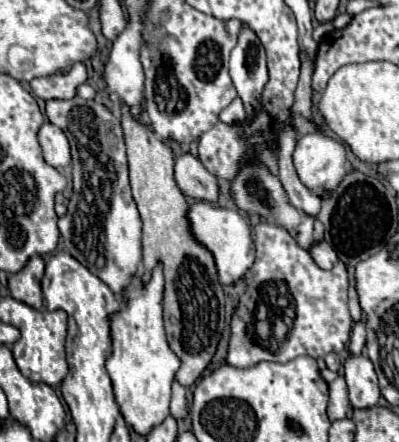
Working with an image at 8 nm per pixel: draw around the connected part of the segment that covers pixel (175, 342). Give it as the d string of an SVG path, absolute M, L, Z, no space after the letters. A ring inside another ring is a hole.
M127 108L121 112L123 132L129 158L129 180L133 198L143 222L143 274L141 282L151 278L155 262L163 264L165 292L163 292L163 310L165 310L165 332L167 342L175 356L181 360L181 368L175 380L189 388L201 372L211 362L219 338L225 330L225 294L217 278L215 262L209 250L199 246L189 234L185 220L187 202L175 184L173 178L173 152L159 140L145 124L137 122ZM183 302L183 312L181 312Z

